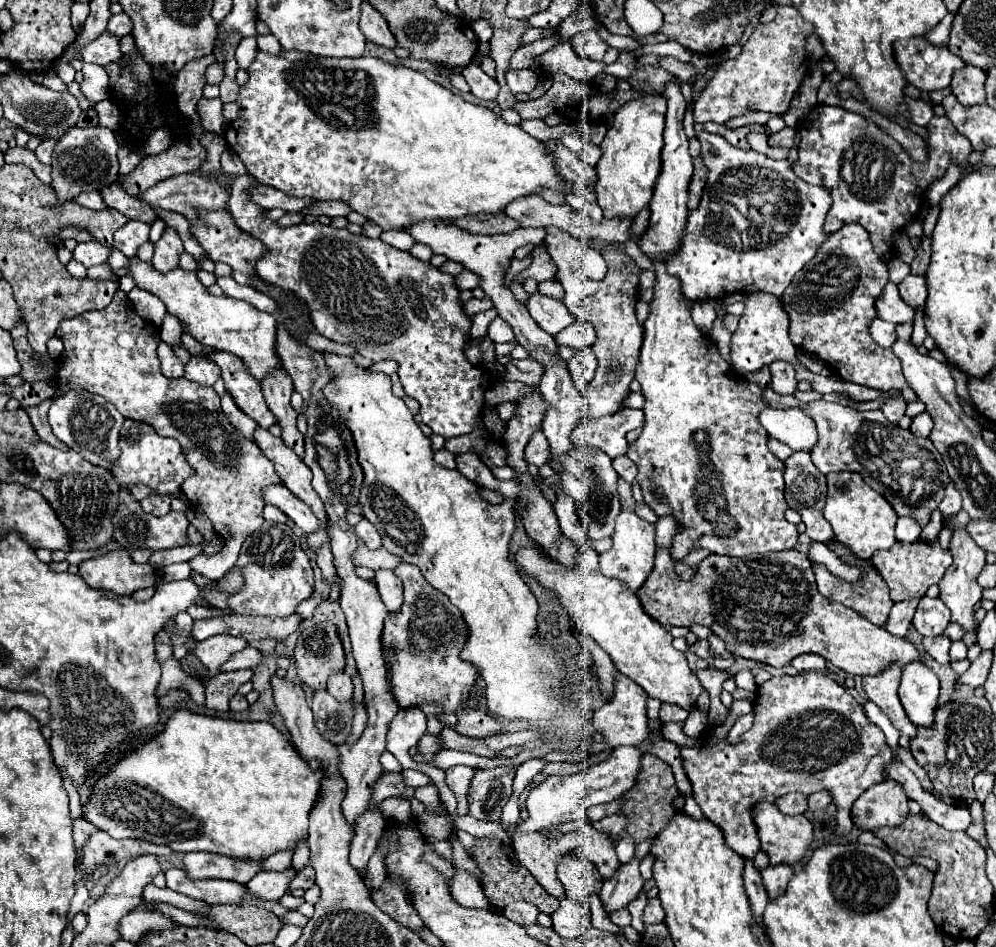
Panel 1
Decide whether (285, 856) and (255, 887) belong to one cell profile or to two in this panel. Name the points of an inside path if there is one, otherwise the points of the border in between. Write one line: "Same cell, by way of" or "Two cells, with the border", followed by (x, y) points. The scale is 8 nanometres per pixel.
Two cells, with the border (261, 871), (271, 870), (274, 872), (283, 872), (286, 868), (289, 868), (291, 866)

